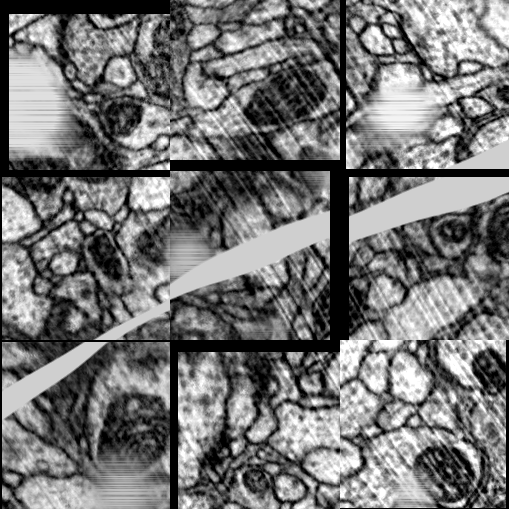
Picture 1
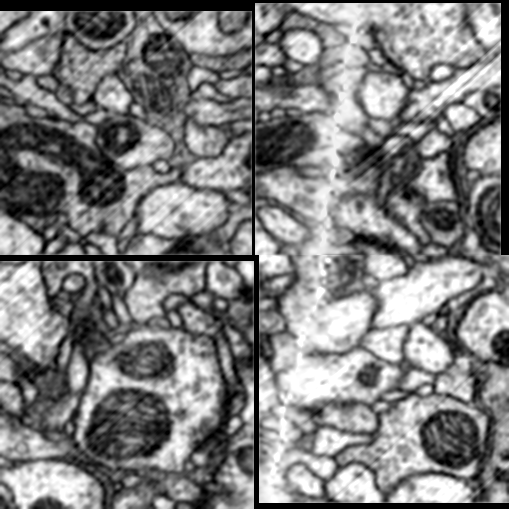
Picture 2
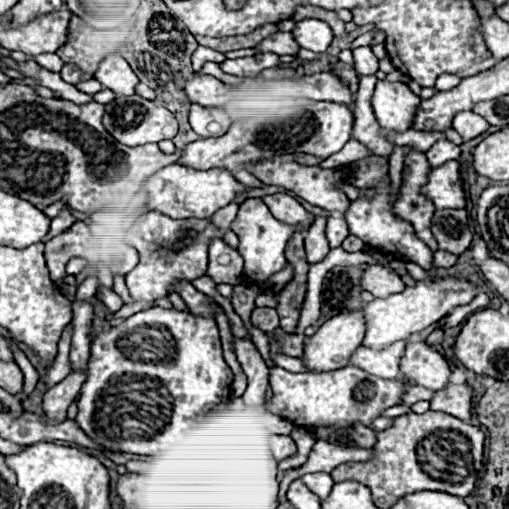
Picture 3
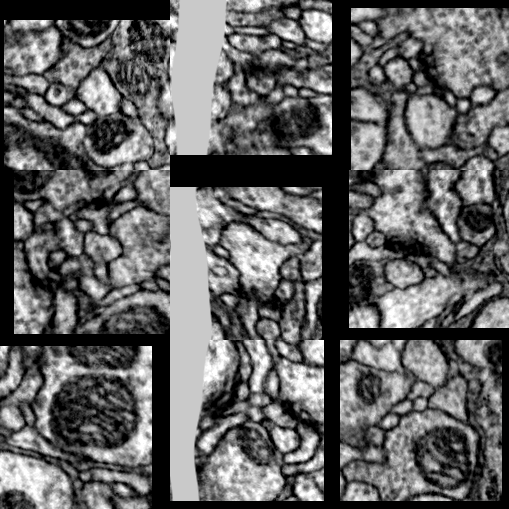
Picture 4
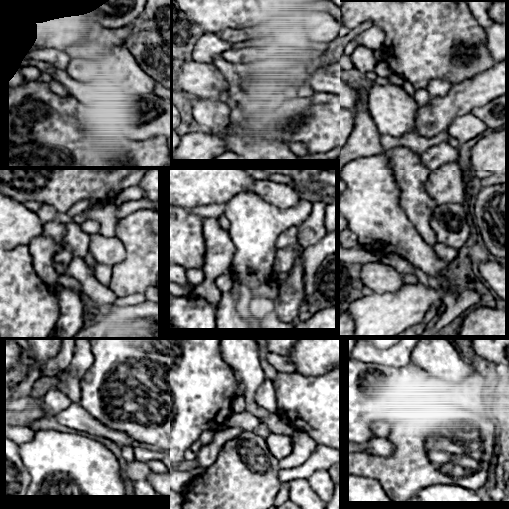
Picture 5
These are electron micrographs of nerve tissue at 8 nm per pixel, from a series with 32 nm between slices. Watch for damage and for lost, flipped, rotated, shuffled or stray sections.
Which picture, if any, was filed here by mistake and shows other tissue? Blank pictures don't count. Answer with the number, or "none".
none

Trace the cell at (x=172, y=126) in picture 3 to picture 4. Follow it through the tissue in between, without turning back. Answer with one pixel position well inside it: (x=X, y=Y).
(x=111, y=141)

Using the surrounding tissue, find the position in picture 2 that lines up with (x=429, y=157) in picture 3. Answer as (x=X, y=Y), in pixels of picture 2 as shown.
(x=422, y=150)

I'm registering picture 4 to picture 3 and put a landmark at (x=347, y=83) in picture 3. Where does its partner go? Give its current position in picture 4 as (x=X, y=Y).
(x=376, y=98)

